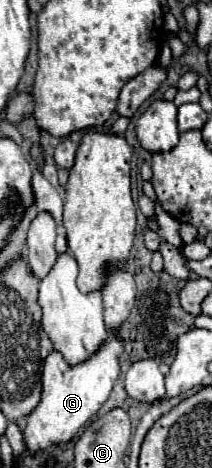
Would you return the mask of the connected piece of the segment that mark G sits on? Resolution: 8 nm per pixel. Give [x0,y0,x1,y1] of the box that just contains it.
[23,331,125,449]

